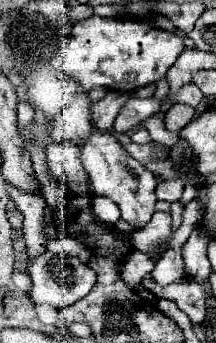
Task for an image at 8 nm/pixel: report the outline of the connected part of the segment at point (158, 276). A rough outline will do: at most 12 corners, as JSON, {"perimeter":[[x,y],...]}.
{"perimeter":[[178,228],[168,252],[152,270],[160,286],[184,278],[180,248],[192,230]]}

